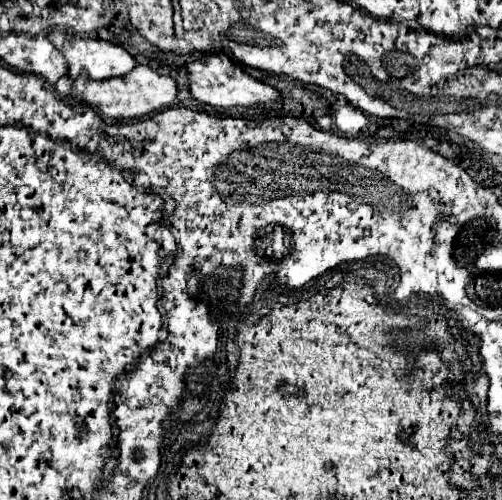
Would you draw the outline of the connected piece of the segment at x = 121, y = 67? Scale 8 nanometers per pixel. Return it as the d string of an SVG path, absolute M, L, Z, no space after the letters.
M57 28L49 32L49 40L67 58L71 80L75 80L81 70L85 70L93 80L105 80L111 76L123 76L137 66L135 58L125 48L105 40L79 38Z

